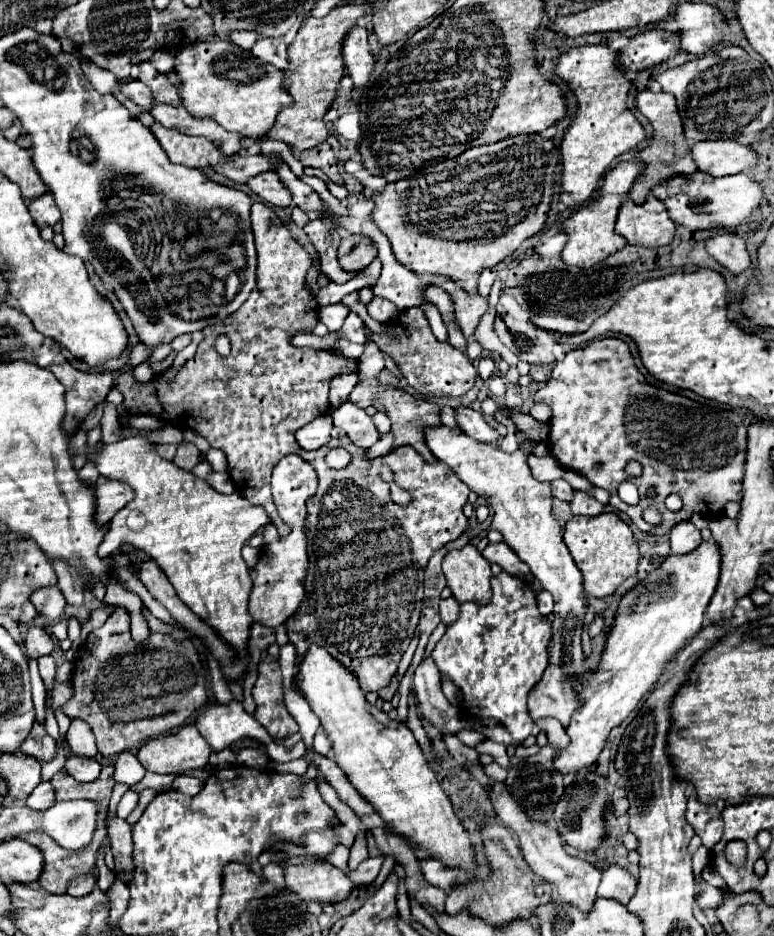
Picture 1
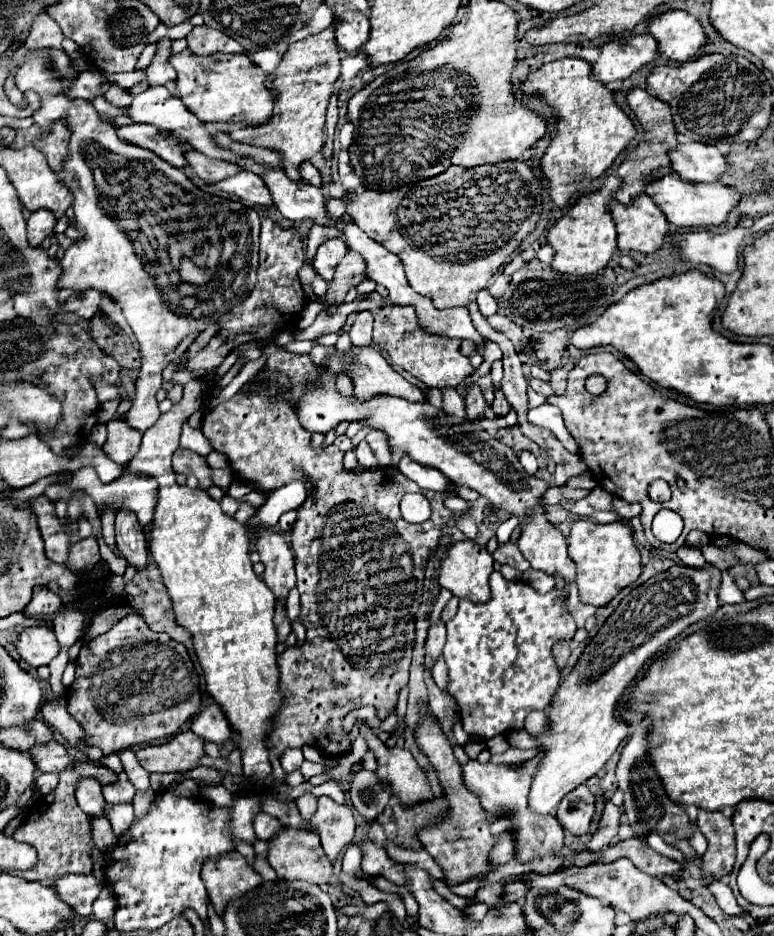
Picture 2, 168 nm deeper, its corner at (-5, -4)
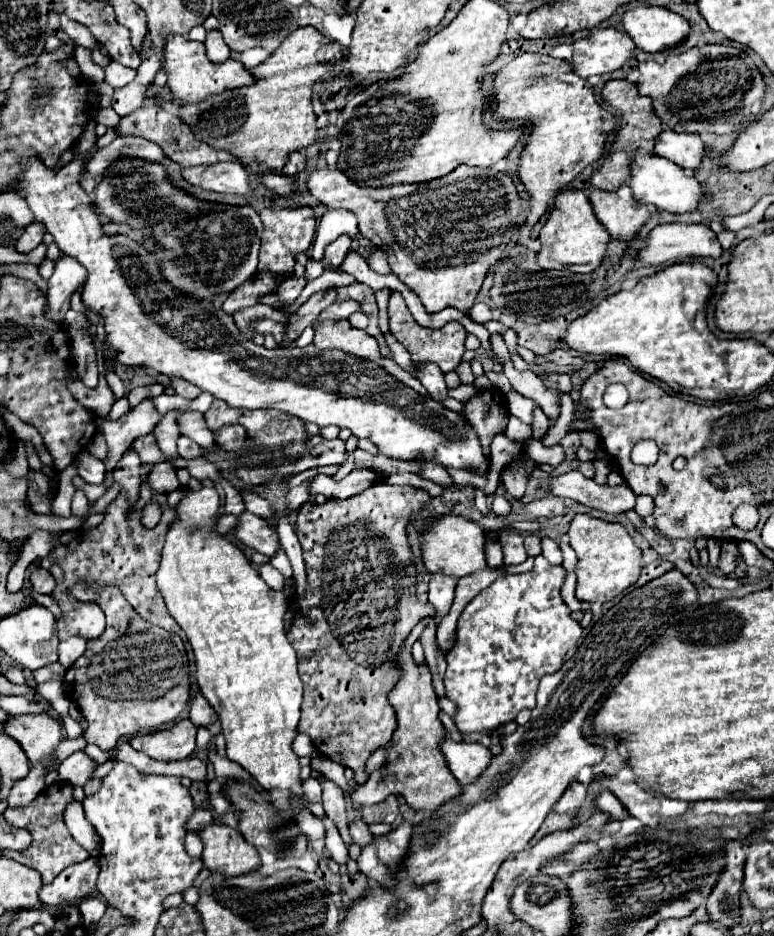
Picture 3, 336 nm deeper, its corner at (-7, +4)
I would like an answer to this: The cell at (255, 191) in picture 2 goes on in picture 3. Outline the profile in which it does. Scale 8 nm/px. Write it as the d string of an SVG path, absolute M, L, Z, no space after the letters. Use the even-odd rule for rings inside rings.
M218 161L214 165L184 167L182 175L192 185L198 185L208 191L218 191L218 193L246 195L252 189L248 169L234 161Z

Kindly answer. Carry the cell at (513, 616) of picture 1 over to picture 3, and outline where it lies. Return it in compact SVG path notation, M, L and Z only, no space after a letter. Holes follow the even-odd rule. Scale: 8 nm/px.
M538 555L532 571L498 577L464 607L456 625L456 643L446 655L448 669L444 677L446 697L458 707L454 723L460 733L494 731L500 725L514 721L522 709L536 707L536 691L542 675L558 671L564 655L582 637L582 625L570 617L570 609L560 597L564 577L564 567L550 565L542 555Z

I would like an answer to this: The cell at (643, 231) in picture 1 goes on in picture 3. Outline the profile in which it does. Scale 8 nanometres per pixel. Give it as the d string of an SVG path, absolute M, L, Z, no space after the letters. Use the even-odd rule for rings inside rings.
M630 185L618 191L592 191L590 201L598 221L608 229L612 239L634 239L652 215L652 207L634 201Z

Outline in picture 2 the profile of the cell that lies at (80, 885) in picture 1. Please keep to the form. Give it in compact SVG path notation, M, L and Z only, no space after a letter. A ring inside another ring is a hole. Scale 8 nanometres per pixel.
M64 875L54 883L56 895L72 907L78 915L86 917L92 913L92 903L102 891L102 881L98 877L90 875Z

